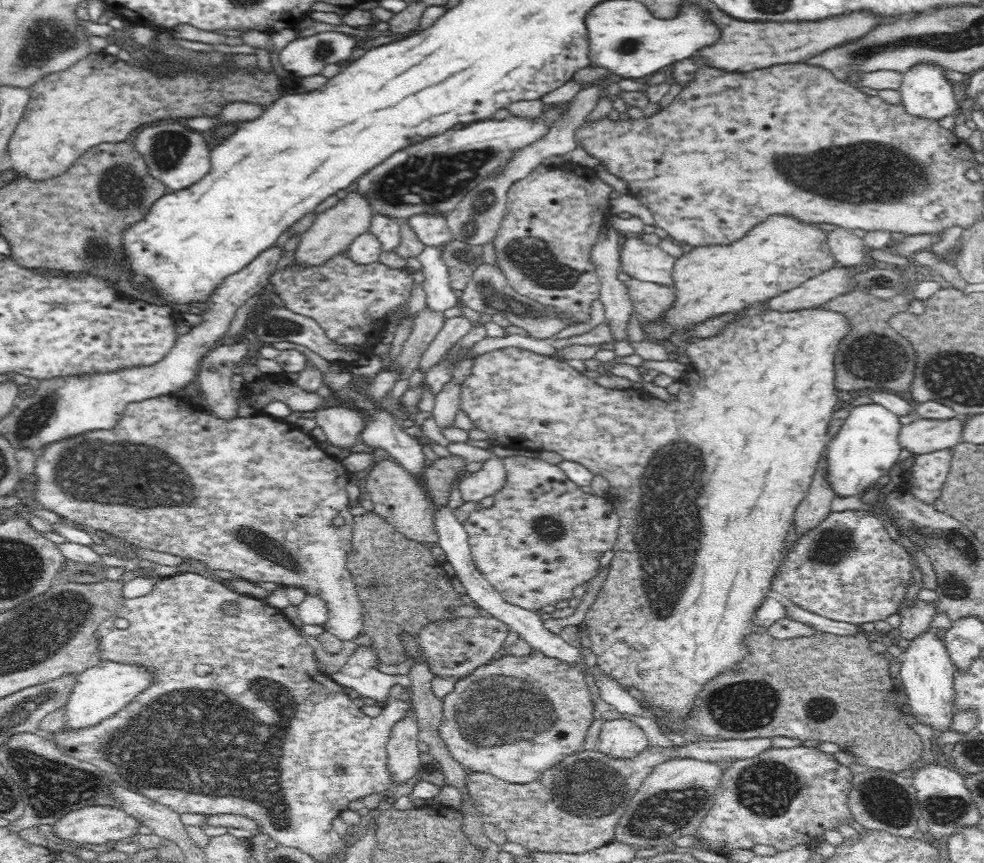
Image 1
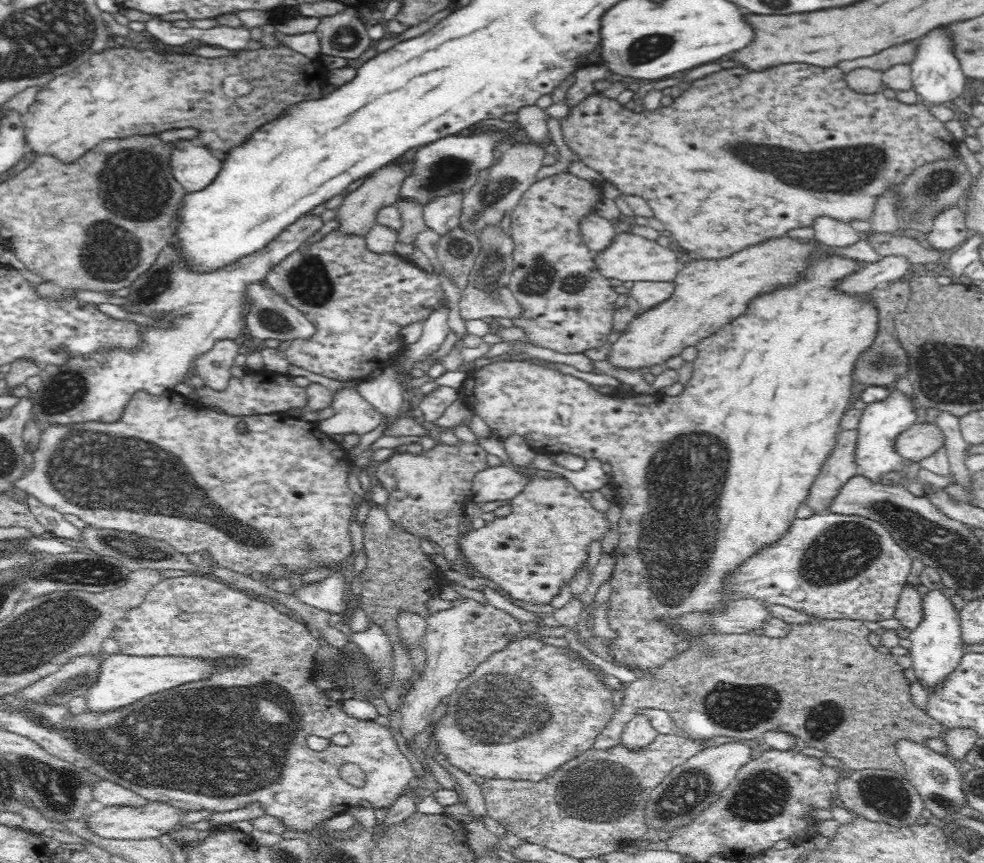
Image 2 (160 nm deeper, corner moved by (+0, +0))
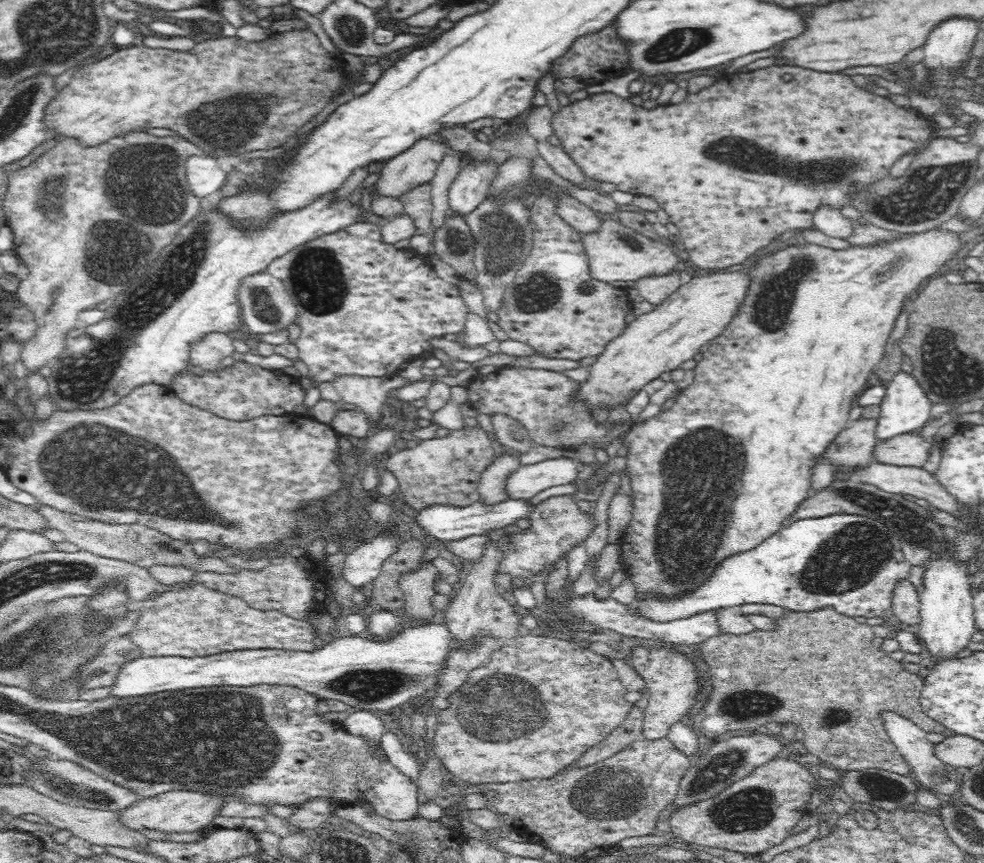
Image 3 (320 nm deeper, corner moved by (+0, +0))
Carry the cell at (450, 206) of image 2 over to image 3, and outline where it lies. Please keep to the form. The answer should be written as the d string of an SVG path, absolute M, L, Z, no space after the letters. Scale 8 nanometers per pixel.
M488 159L461 168L448 187L446 213L466 216L476 210L485 198L484 190L487 190L497 166L492 159Z

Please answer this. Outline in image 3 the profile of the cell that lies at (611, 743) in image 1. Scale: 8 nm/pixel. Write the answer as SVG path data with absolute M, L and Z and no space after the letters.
M640 646L633 649L628 658L637 672L645 680L650 692L648 706L642 722L642 738L646 740L658 740L668 736L668 728L674 721L684 720L696 707L696 696L701 688L697 688L697 675L694 665L690 664L690 656L686 656L685 649L673 652L673 649L654 648L651 646Z

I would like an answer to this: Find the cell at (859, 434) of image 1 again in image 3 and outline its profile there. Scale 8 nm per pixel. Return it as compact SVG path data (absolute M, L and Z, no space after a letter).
M900 370L884 387L886 396L878 406L880 414L878 414L878 418L875 418L874 436L878 444L886 443L886 440L890 440L894 436L917 432L931 420L930 408L932 404L927 400L922 388L919 387L917 379L910 373Z

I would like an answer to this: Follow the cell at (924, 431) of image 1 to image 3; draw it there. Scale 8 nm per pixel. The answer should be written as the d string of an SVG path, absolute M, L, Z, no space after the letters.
M917 432L904 433L900 436L894 436L890 440L886 440L886 443L877 444L875 449L875 456L878 463L892 464L894 466L908 466L908 467L923 467L930 455L930 440L926 436L920 436Z

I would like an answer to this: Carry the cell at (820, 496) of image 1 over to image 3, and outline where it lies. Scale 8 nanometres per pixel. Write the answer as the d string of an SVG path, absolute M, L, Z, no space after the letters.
M874 418L858 419L842 430L825 450L823 458L835 468L835 482L853 479L854 472L878 462L875 456L878 442L874 431Z

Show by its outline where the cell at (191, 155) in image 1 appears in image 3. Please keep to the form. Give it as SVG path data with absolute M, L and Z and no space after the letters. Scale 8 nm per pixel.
M210 154L190 155L185 160L185 179L194 195L209 199L222 188L227 180L227 173Z

